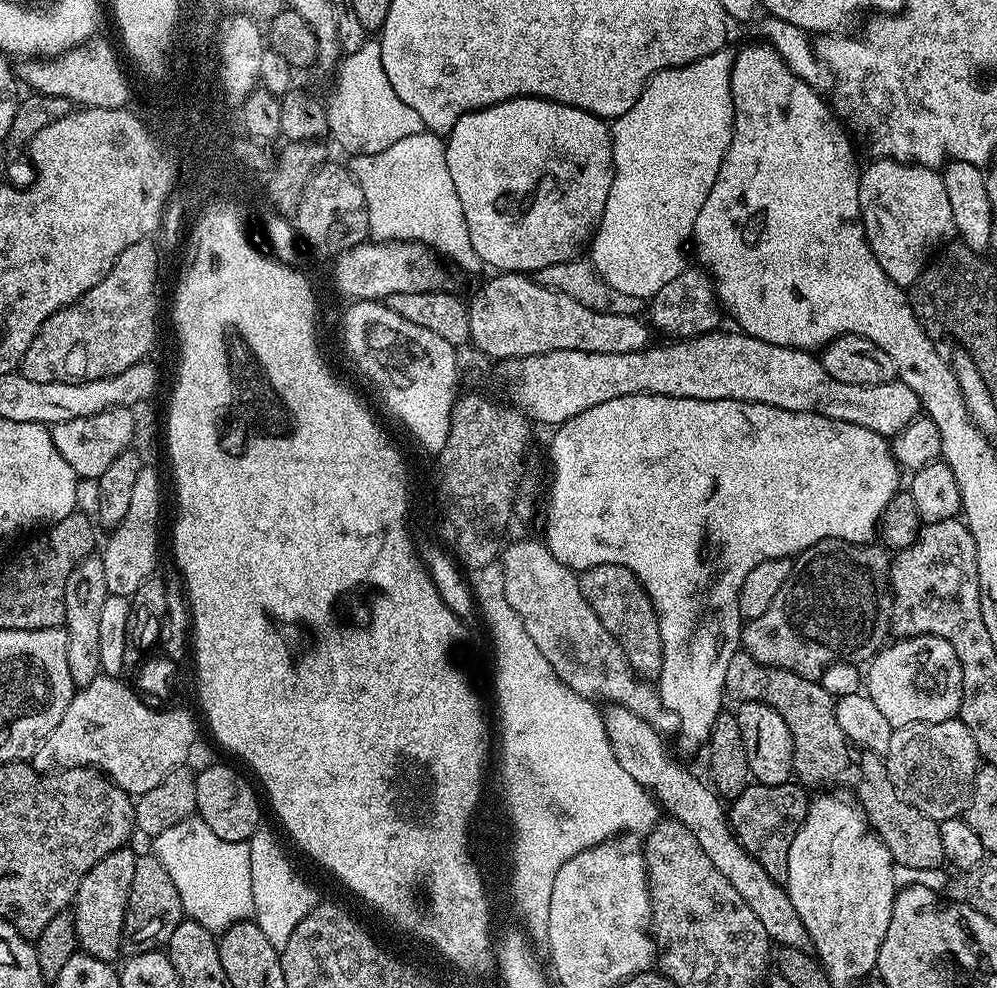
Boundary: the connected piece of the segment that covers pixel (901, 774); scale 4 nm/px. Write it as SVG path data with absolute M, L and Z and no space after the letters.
M952 717L943 722L908 723L893 729L885 764L899 796L939 822L960 816L967 809L981 758L969 728Z

